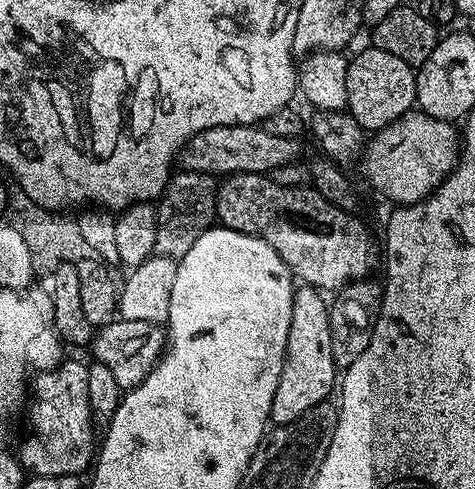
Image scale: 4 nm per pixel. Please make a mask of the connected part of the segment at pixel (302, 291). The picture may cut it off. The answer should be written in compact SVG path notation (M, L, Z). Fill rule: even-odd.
M296 286L293 297L293 321L289 321L289 341L285 345L285 357L281 377L277 381L277 393L273 397L270 422L275 425L297 421L313 410L318 403L328 402L327 395L336 390L337 361L333 357L331 340L331 309L324 292L317 287Z

